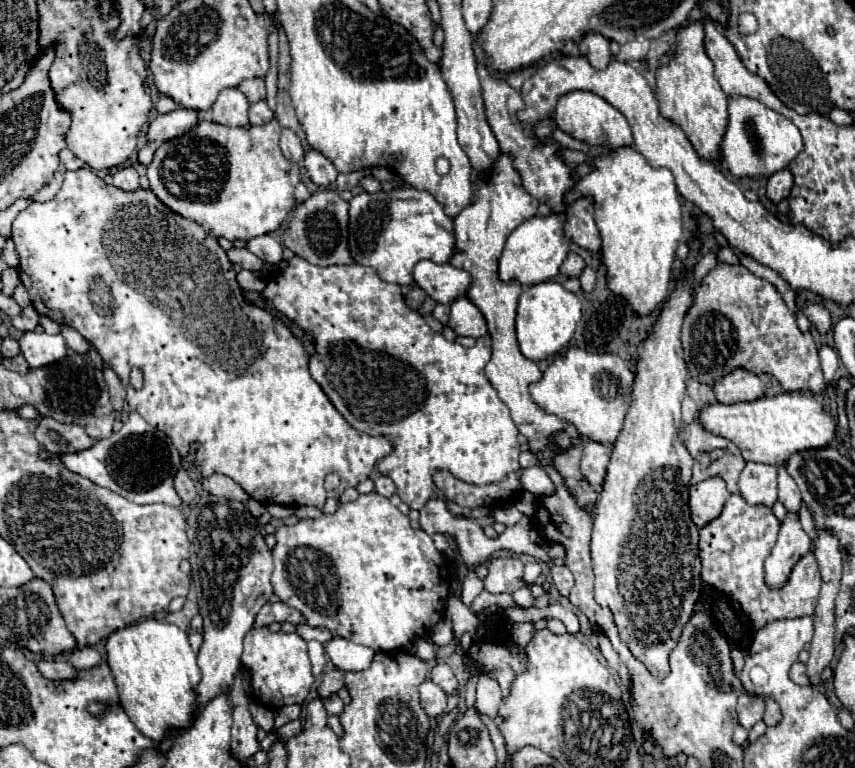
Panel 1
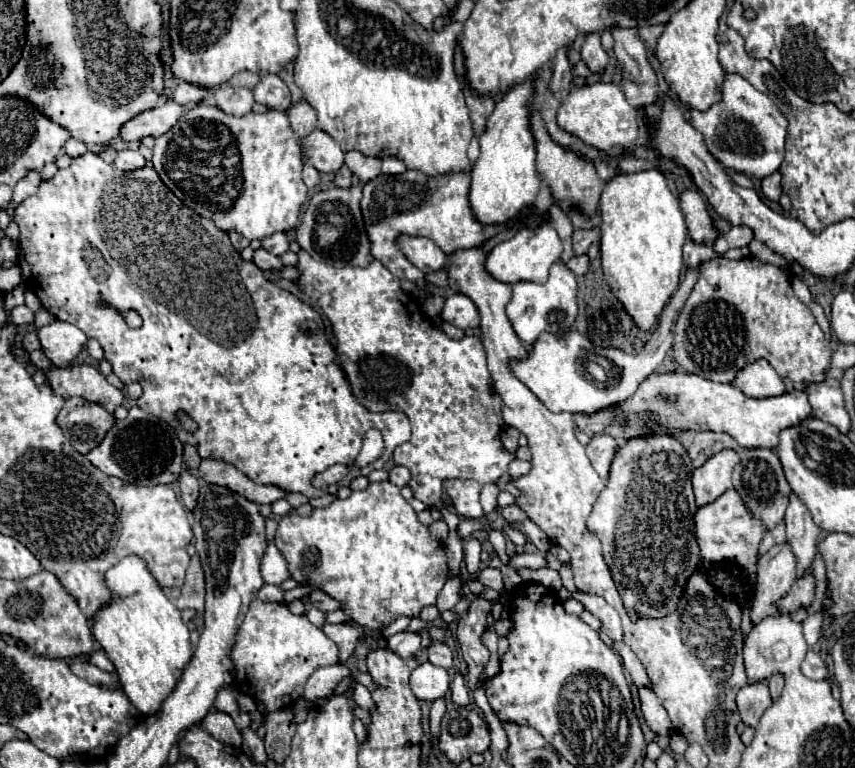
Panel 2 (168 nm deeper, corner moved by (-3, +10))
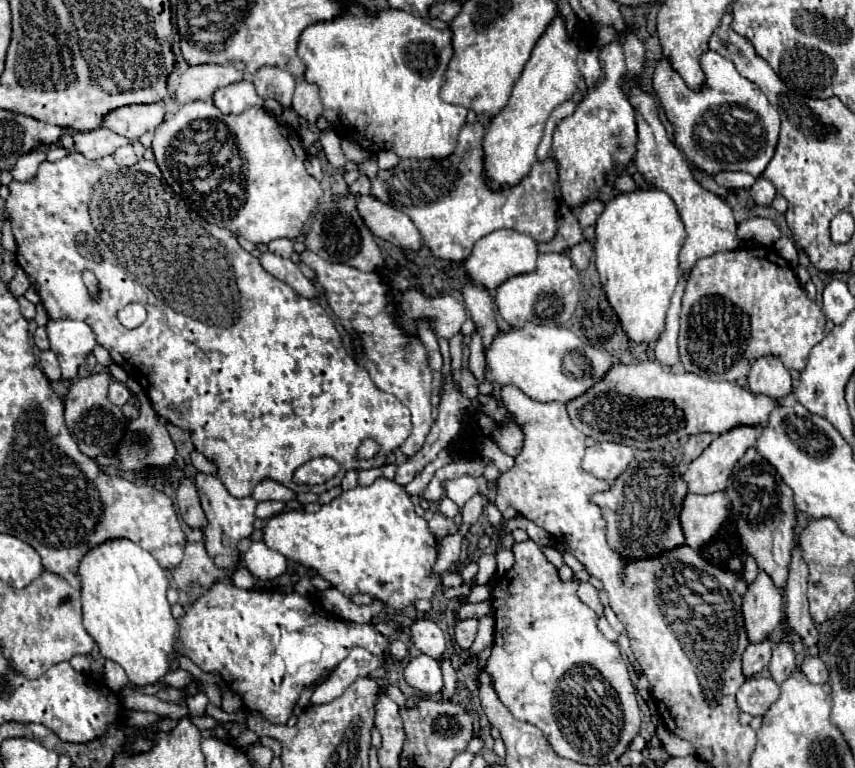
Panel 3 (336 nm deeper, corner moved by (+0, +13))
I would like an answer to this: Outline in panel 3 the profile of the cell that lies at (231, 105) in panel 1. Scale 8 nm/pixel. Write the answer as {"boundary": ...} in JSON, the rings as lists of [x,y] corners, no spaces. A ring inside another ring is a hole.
{"boundary":[[[242,80],[230,86],[224,86],[214,92],[214,104],[222,114],[242,114],[252,106],[262,106],[262,98],[256,94],[250,80]]]}

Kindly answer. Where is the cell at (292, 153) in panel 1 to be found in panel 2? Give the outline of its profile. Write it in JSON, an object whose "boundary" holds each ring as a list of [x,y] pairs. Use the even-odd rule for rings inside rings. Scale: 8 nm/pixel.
{"boundary":[[[299,101],[291,109],[287,109],[287,117],[297,141],[303,141],[303,137],[307,137],[315,129],[317,115],[315,115],[315,109],[307,101]]]}

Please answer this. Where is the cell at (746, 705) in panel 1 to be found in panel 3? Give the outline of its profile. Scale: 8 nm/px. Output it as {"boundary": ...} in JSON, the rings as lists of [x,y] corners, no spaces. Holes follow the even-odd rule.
{"boundary":[[[754,676],[748,678],[738,690],[738,708],[752,716],[764,716],[768,708],[778,700],[780,686],[772,678]]]}

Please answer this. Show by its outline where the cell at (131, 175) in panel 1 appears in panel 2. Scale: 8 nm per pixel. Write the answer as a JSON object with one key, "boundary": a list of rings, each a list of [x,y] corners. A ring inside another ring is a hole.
{"boundary":[[[121,151],[115,157],[113,165],[121,171],[135,171],[135,169],[145,167],[145,159],[139,155],[139,151]]]}

